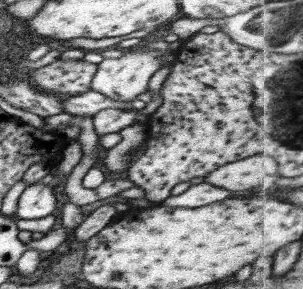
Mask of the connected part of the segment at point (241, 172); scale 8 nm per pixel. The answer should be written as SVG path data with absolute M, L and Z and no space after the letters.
M247 156L241 160L231 161L215 168L203 177L203 182L211 186L219 186L225 190L253 190L255 186L261 188L275 188L279 180L279 164L273 156Z

